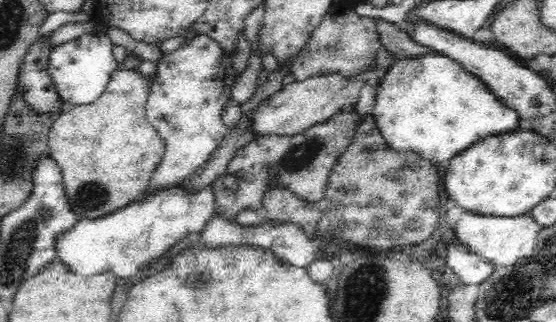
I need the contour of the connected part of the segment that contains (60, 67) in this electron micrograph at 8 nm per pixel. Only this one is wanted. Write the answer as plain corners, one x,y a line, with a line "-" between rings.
102,26
50,49
48,74
60,98
69,105
94,102
106,88
112,73
120,63
114,58
112,40

